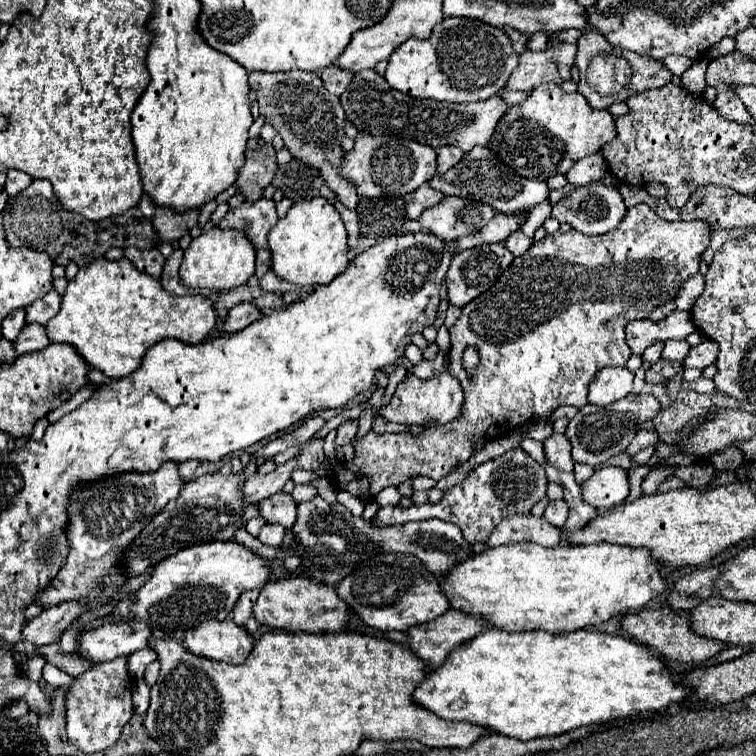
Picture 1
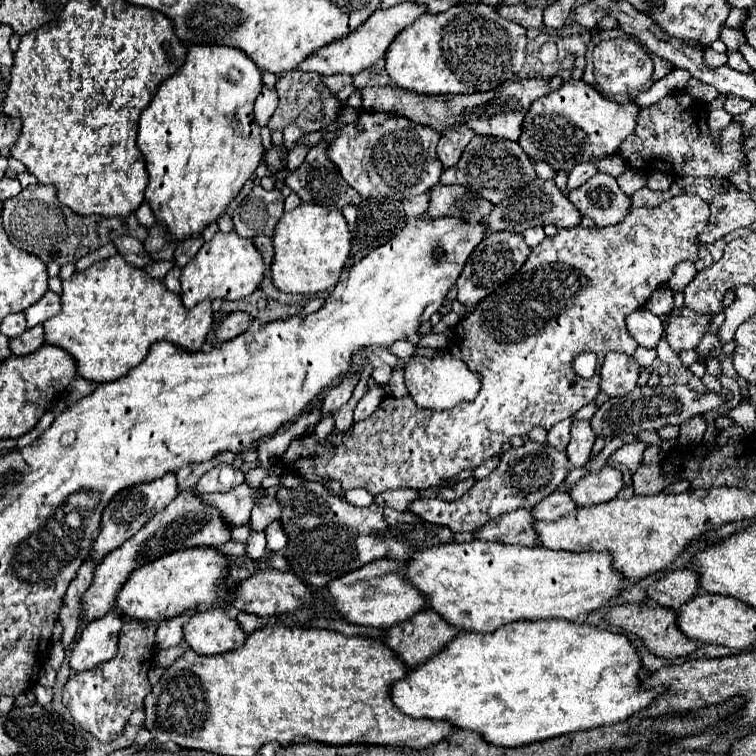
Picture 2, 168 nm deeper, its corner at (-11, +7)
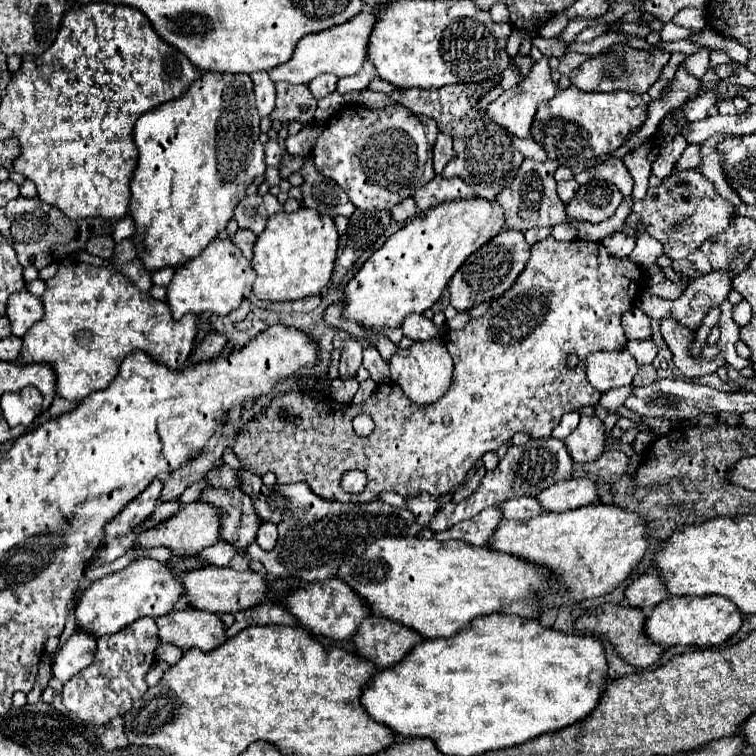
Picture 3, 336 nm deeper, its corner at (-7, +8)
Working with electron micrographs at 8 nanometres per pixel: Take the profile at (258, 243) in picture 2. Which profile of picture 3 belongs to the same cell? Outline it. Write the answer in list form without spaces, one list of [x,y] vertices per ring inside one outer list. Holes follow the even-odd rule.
[[[238,230],[232,240],[242,250],[242,254],[248,260],[252,260],[252,250],[254,250],[254,244],[256,244],[256,234],[254,232],[248,232],[248,230]]]

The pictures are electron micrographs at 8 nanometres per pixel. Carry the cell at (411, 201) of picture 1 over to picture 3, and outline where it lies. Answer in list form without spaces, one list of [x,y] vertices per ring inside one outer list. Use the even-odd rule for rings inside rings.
[[[404,198],[400,204],[396,204],[392,208],[392,218],[406,224],[408,220],[412,220],[416,216],[416,202],[414,198]]]

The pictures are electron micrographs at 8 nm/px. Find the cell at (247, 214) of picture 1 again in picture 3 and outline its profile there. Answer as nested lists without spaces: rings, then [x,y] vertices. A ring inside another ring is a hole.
[[[270,192],[264,196],[252,194],[240,200],[234,210],[234,218],[242,230],[252,230],[254,234],[260,234],[266,228],[268,218],[278,212],[282,212],[282,204],[276,196],[272,196]]]

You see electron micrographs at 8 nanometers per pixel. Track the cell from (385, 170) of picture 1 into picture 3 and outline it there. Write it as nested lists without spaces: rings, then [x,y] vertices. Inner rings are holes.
[[[346,106],[326,122],[322,134],[318,136],[312,148],[312,160],[324,176],[336,180],[344,188],[344,192],[356,204],[356,208],[364,212],[392,210],[400,200],[414,196],[418,188],[422,188],[436,176],[432,168],[432,148],[436,142],[436,134],[438,134],[438,126],[432,118],[418,116],[404,106],[394,106],[384,110]]]

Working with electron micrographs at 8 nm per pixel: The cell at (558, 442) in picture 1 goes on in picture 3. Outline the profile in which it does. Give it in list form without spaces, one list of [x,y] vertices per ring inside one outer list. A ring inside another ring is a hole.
[[[580,416],[576,430],[564,440],[574,462],[592,462],[604,452],[604,426],[596,416]]]

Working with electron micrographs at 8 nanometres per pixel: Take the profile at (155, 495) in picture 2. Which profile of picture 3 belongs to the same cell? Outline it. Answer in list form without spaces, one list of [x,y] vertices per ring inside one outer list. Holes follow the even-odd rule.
[[[156,478],[156,480],[152,480],[152,484],[142,494],[138,494],[134,500],[130,500],[124,506],[122,512],[112,522],[108,522],[104,526],[104,536],[106,538],[124,536],[132,528],[136,528],[140,522],[144,522],[152,514],[156,502],[160,498],[160,492],[162,492],[162,482]]]

